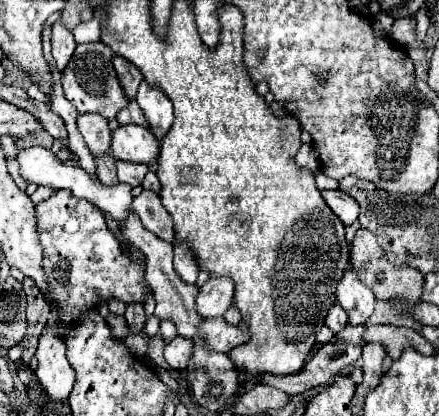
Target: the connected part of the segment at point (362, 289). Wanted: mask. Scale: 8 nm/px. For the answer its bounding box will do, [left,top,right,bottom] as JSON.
[337,268,375,326]

